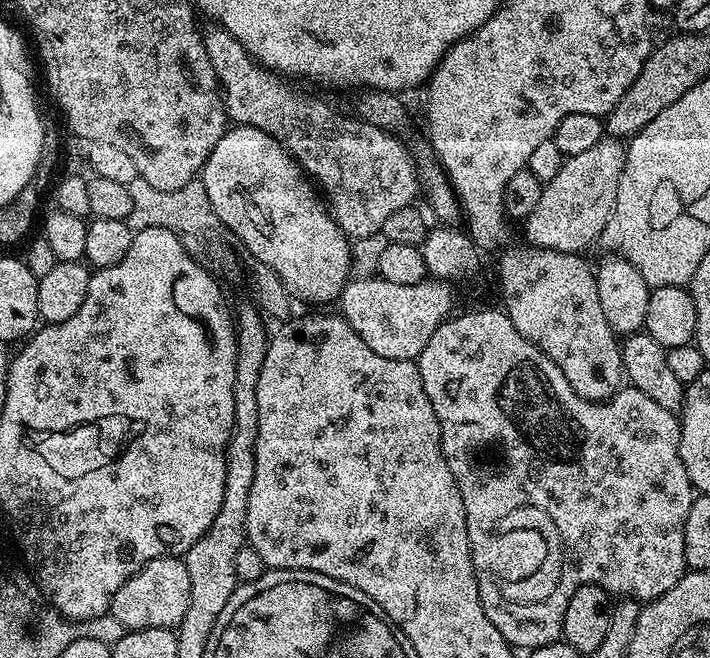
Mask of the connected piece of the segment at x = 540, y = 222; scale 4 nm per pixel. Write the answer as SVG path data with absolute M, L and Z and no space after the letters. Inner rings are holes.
M605 138L598 142L598 146L590 146L590 150L582 154L567 157L562 170L544 184L534 214L523 221L527 243L534 248L577 254L583 253L583 248L595 245L616 205L625 155L625 145L619 139Z

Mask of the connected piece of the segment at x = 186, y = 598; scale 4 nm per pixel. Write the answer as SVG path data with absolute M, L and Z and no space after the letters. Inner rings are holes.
M163 556L142 566L142 570L138 570L138 574L130 577L126 586L114 594L110 615L118 618L125 630L175 629L182 622L182 614L186 614L186 606L190 606L190 570L186 570L181 557Z

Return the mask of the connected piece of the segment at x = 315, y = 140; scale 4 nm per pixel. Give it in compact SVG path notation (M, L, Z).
M208 26L203 34L229 121L249 124L273 136L318 185L345 236L356 241L377 235L394 210L415 201L422 180L416 177L416 164L398 135L355 115L343 116L322 97L295 88L300 86L263 68L225 28Z

